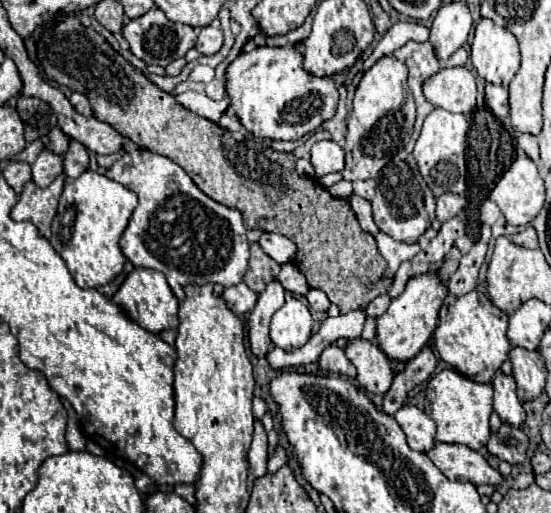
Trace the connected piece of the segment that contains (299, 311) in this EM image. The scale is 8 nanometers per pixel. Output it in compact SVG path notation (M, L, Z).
M288 297L284 307L280 307L272 317L272 343L284 351L302 347L312 333L312 315L308 307L296 299Z

